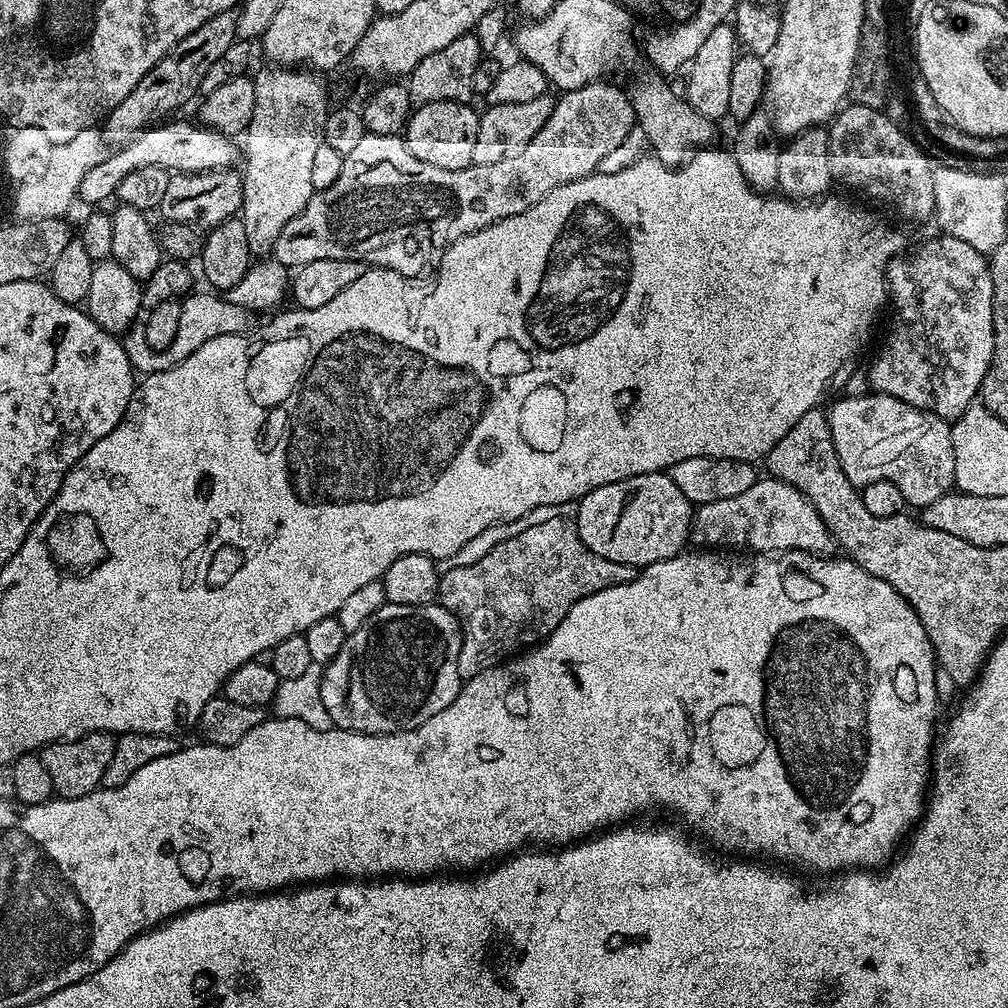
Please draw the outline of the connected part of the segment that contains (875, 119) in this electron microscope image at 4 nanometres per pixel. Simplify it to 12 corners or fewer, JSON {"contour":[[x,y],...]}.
{"contour":[[879,108],[827,125],[830,174],[904,220],[935,213],[934,164]]}

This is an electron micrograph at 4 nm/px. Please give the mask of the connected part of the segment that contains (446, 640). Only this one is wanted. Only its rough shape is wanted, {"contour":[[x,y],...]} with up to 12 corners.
{"contour":[[385,602],[323,665],[335,727],[408,732],[458,698],[451,607]]}

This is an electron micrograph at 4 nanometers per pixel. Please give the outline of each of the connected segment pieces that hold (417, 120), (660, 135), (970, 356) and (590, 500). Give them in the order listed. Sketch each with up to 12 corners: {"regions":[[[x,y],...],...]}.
{"regions":[[[471,103],[419,105],[402,133],[418,162],[472,165],[480,112]],[[660,80],[631,93],[656,159],[679,166],[717,125]],[[943,234],[888,264],[873,393],[954,422],[994,358],[992,269]],[[667,471],[591,488],[576,533],[642,569],[680,555],[694,505]]]}

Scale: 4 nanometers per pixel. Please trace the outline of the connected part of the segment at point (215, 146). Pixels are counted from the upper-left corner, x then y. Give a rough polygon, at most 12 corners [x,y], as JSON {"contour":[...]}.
{"contour":[[170,122],[133,131],[88,170],[94,206],[132,170],[221,171],[236,158],[223,132]]}

